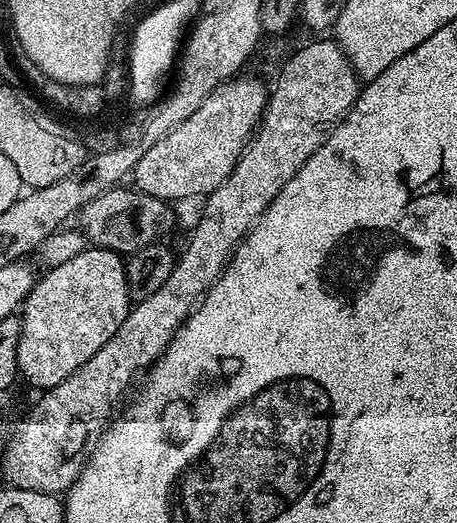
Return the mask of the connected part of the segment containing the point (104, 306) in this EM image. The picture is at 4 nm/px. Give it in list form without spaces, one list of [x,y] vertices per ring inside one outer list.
[[[87,247],[76,259],[68,259],[68,263],[60,263],[60,267],[46,269],[35,280],[30,294],[20,310],[22,330],[20,331],[20,347],[18,348],[18,372],[30,385],[35,385],[38,391],[56,387],[56,383],[64,383],[72,371],[76,371],[116,331],[120,331],[120,323],[129,315],[132,308],[130,288],[126,282],[126,261],[111,249]]]

